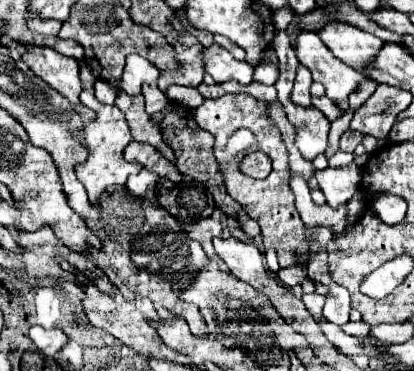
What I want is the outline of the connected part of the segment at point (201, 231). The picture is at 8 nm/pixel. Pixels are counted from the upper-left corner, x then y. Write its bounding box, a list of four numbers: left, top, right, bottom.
[185,219,227,271]

